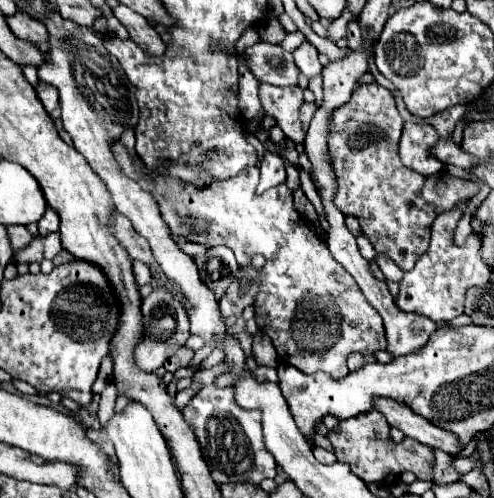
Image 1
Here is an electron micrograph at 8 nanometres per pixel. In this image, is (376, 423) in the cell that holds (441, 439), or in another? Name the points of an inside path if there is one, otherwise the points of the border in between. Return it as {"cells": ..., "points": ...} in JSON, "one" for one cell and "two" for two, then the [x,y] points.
{"cells":"two","points":[[373,409],[376,409],[378,410],[378,412],[381,412],[386,417],[386,420],[388,421],[388,424],[391,427]]}

